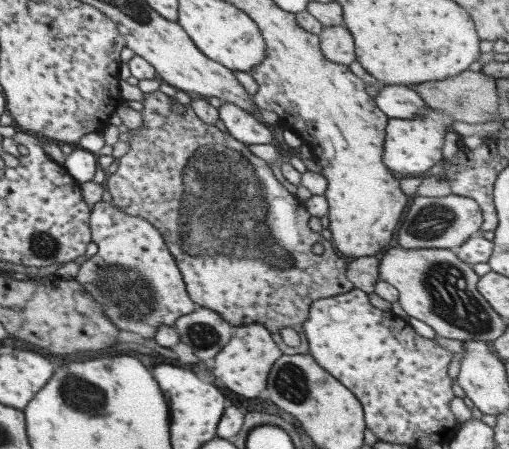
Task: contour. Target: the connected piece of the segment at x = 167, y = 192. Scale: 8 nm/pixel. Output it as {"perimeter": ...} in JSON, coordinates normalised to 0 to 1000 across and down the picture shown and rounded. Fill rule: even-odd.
{"perimeter":[[[312,200],[297,207],[285,207],[277,223],[281,234],[277,252],[277,281],[251,305],[251,336],[232,352],[228,381],[216,388],[212,399],[202,405],[202,414],[216,432],[218,454],[230,461],[240,474],[257,479],[259,483],[275,483],[297,497],[318,526],[320,539],[326,543],[328,557],[346,584],[346,595],[354,608],[356,621],[363,635],[369,664],[387,684],[407,684],[422,693],[440,715],[446,715],[456,728],[477,726],[493,719],[515,722],[530,742],[536,762],[550,773],[550,782],[558,791],[578,791],[578,786],[601,786],[601,755],[593,746],[593,719],[601,710],[607,679],[625,666],[654,661],[654,657],[674,655],[688,648],[694,637],[680,624],[678,597],[682,577],[664,563],[648,535],[640,535],[613,517],[605,508],[607,474],[595,459],[593,448],[570,432],[538,394],[532,372],[515,354],[499,347],[481,318],[472,318],[452,298],[428,290],[420,278],[409,278],[379,249],[373,232],[361,234],[361,252],[348,256],[334,245],[334,234],[348,229],[344,218],[334,218]],[[381,559],[381,568],[420,568],[420,563],[440,563],[440,568],[420,568],[420,572],[373,572]],[[452,568],[503,568],[495,577],[460,577]],[[554,728],[574,728],[585,746],[589,746],[589,768],[585,773],[566,773],[550,759],[548,739]]]}

